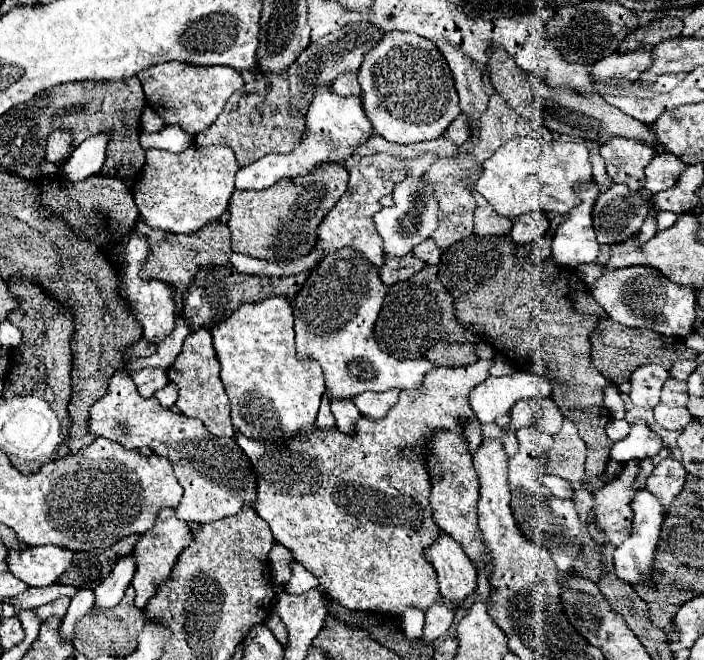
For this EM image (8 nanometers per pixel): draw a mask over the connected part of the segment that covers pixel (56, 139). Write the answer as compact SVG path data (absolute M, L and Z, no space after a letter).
M54 130L48 134L46 148L44 148L44 156L48 162L62 164L72 156L72 152L74 152L72 136L68 130Z

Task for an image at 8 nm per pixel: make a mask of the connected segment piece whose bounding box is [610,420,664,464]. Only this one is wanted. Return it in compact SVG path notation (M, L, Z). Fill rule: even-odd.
M636 420L630 428L630 434L616 442L610 450L610 458L618 462L630 462L630 460L646 460L656 456L664 448L664 442L660 436L656 436L644 420Z

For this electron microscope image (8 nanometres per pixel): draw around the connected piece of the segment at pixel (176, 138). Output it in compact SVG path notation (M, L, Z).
M166 126L162 132L154 132L154 134L148 132L140 134L140 144L144 150L162 148L168 152L182 152L192 144L192 140L194 136L180 126Z

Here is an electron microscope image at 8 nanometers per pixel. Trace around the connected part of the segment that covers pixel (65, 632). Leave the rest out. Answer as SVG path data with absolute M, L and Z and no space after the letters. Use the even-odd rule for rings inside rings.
M80 588L78 594L72 598L70 608L62 620L62 636L66 640L72 640L72 630L74 630L74 622L78 622L78 618L82 618L90 608L94 606L94 590L90 588Z

